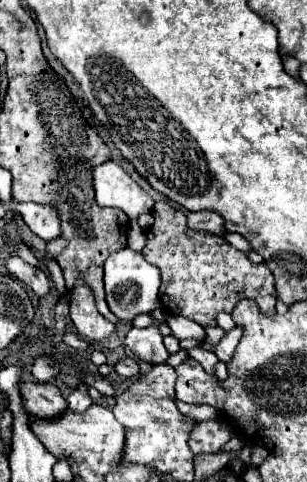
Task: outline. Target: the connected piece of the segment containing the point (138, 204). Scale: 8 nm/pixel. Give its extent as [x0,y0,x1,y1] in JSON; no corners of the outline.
[92,161,154,221]

